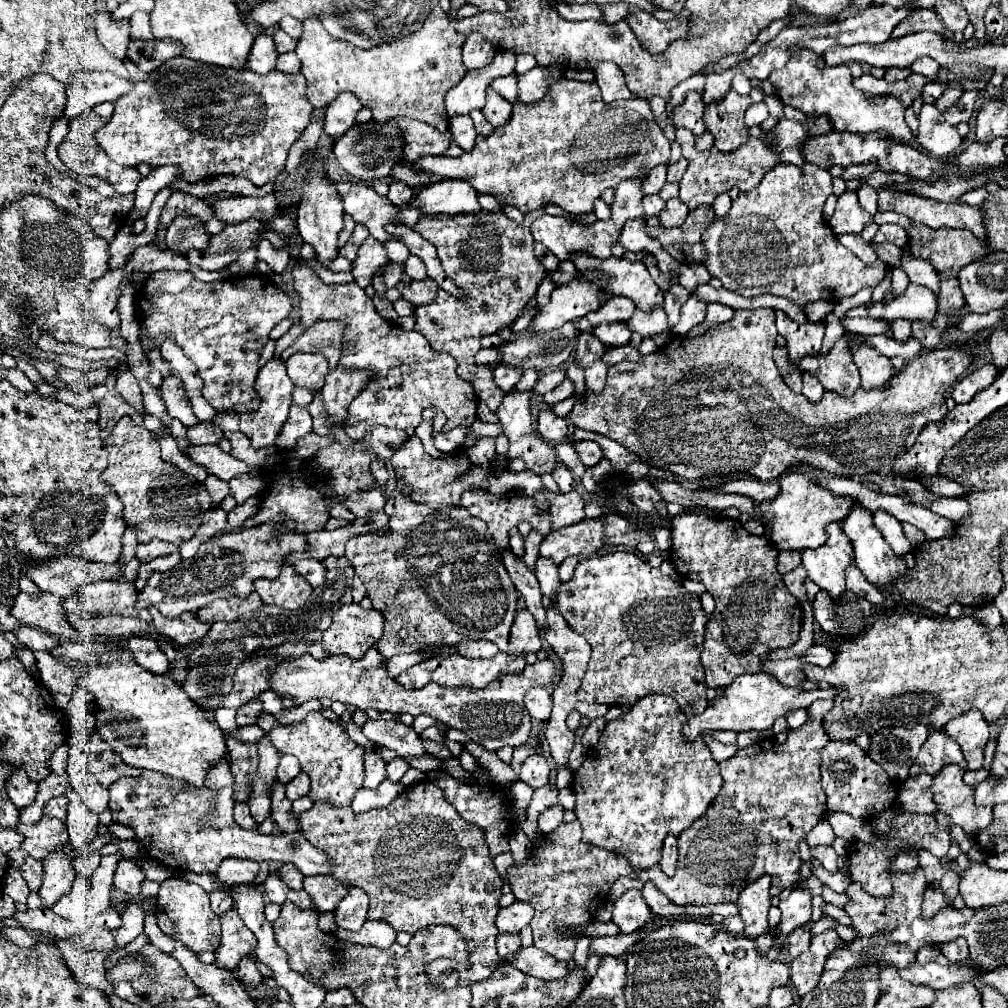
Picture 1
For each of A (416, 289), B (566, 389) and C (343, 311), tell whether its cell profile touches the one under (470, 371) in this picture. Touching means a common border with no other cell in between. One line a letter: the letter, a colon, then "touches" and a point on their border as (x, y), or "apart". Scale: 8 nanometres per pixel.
A: touches (429, 302)
B: apart
C: touches (455, 361)

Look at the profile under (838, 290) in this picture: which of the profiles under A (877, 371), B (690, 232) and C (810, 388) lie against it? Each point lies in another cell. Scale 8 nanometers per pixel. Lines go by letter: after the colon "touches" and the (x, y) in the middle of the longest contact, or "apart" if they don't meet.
A: apart
B: touches (701, 242)
C: apart

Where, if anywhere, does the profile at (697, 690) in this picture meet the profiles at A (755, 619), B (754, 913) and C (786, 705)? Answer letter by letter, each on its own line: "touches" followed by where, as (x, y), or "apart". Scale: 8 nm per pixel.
A: touches (700, 653)
B: apart
C: touches (700, 711)

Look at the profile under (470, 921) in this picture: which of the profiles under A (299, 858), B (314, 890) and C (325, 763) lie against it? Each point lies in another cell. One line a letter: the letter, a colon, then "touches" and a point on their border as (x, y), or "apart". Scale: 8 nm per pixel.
A: touches (318, 848)
B: touches (340, 881)
C: touches (332, 803)

